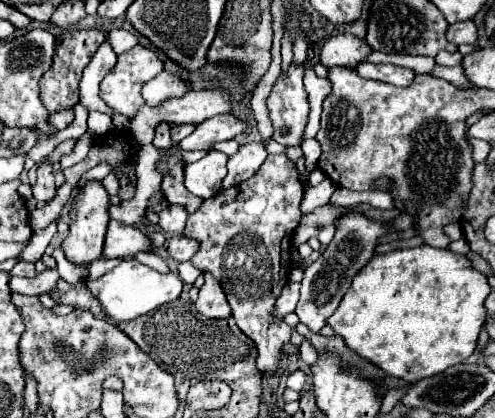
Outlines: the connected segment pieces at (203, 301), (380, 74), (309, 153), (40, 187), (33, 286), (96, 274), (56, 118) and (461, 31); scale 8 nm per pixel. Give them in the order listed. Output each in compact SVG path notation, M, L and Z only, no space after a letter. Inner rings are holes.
M205 274L205 284L199 290L195 308L201 310L201 314L207 318L229 318L231 316L229 302L227 302L219 282L211 274Z
M361 62L355 70L357 70L357 74L361 74L361 78L379 80L379 82L393 84L393 86L409 86L413 82L413 78L415 78L415 72L411 68L393 66L393 64Z
M307 138L301 148L303 148L303 154L305 154L305 167L309 175L313 170L317 169L317 162L319 156L321 156L321 146L319 146L319 142L315 138Z
M45 162L37 168L37 184L33 186L33 198L35 200L51 200L55 196L55 176L53 176L53 166L51 162Z
M45 268L35 278L11 278L9 286L11 292L19 292L19 294L45 294L55 286L57 280L59 280L57 270Z
M105 259L96 260L93 264L90 264L88 268L87 281L93 281L104 275L109 270L120 264L122 259Z
M65 110L65 112L49 116L49 122L53 122L53 126L57 126L59 130L67 128L71 124L71 120L73 120L73 110Z
M465 20L465 22L457 22L451 24L447 28L447 40L453 44L475 44L477 40L477 28L473 20Z

